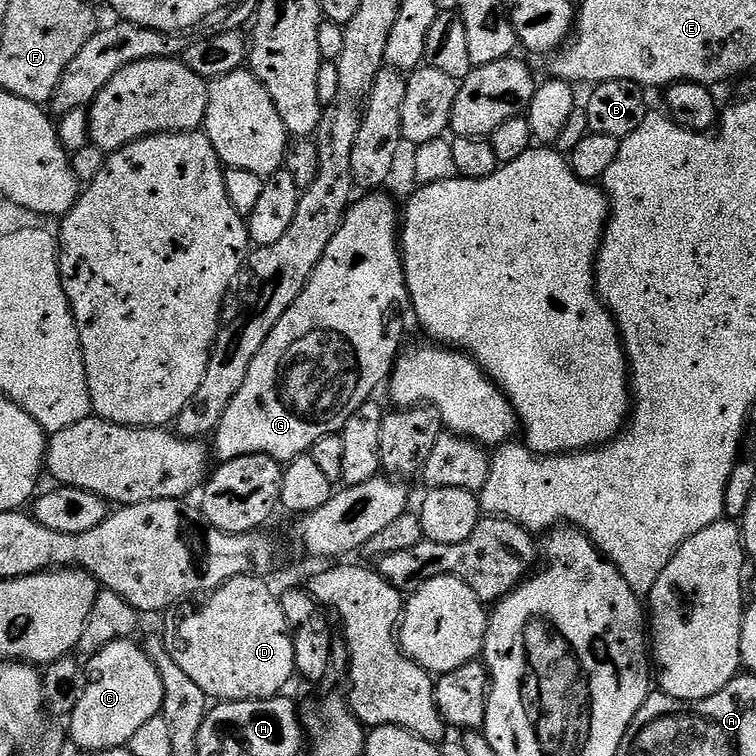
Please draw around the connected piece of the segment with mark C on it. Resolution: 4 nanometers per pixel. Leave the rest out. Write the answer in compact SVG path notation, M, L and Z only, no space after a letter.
M131 639L114 642L87 661L82 698L78 698L78 706L74 706L67 724L73 742L88 752L123 749L144 723L161 715L164 707L162 678L143 647L132 643L136 642Z

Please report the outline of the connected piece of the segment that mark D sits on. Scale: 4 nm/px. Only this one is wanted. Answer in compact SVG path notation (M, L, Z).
M236 576L232 580L228 580L221 588L217 588L215 592L207 597L208 600L201 608L188 608L183 612L183 607L173 606L167 609L164 620L164 632L162 631L162 639L164 648L170 654L170 658L174 658L174 662L178 662L178 666L182 666L182 670L186 670L186 674L190 674L190 678L194 678L194 682L198 682L198 686L202 686L202 690L213 701L227 702L229 700L268 700L271 696L279 696L285 691L284 688L291 682L292 676L297 675L296 663L294 662L294 646L292 645L292 633L288 631L286 626L286 618L282 614L282 606L280 605L279 595L264 585L265 581L258 576Z

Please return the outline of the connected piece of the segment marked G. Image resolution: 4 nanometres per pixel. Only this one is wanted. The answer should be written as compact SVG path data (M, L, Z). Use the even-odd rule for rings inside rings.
M384 190L369 191L367 194L361 195L364 196L361 200L359 197L349 207L338 234L334 234L334 238L330 238L330 246L326 246L326 254L322 254L314 274L302 290L302 294L298 294L298 298L290 306L290 310L286 310L286 314L282 314L278 326L274 326L274 330L270 330L270 338L266 338L262 350L258 350L258 358L254 358L254 362L250 362L250 374L246 374L246 382L242 382L242 390L238 390L234 402L230 402L226 414L222 414L222 422L216 427L214 433L214 441L216 440L214 452L215 455L216 452L220 455L221 461L233 460L239 456L249 456L257 452L263 456L287 462L311 453L314 442L318 442L318 438L326 438L343 432L350 414L354 414L354 410L358 410L358 406L373 399L377 395L376 387L380 383L383 385L391 377L394 361L402 351L400 343L404 340L404 327L407 326L408 320L410 324L412 299L408 296L408 283L404 277L404 262L400 251L402 212L398 204L396 208L395 202L386 193L387 191Z

